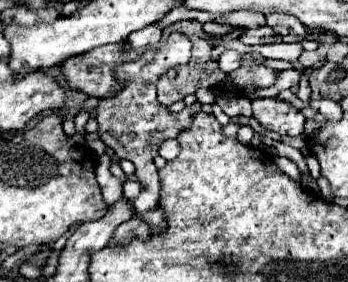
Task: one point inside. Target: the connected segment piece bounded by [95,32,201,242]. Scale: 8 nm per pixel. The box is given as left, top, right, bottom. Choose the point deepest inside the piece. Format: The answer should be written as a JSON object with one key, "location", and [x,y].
{"location":[133,124]}

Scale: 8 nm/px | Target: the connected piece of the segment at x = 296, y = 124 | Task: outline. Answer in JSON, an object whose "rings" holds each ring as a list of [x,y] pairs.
{"rings":[[[257,98],[253,100],[253,118],[269,132],[299,136],[303,134],[305,116],[287,102],[275,98]]]}

